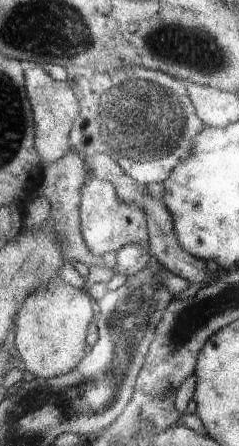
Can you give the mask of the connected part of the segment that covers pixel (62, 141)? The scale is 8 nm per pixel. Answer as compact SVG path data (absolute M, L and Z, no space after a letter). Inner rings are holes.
M41 64L27 69L27 83L29 83L29 93L35 105L35 115L37 115L37 145L39 153L45 161L45 165L55 165L57 161L63 159L63 153L71 151L71 131L73 131L73 121L81 113L81 103L71 87L69 81L57 81L53 79Z

